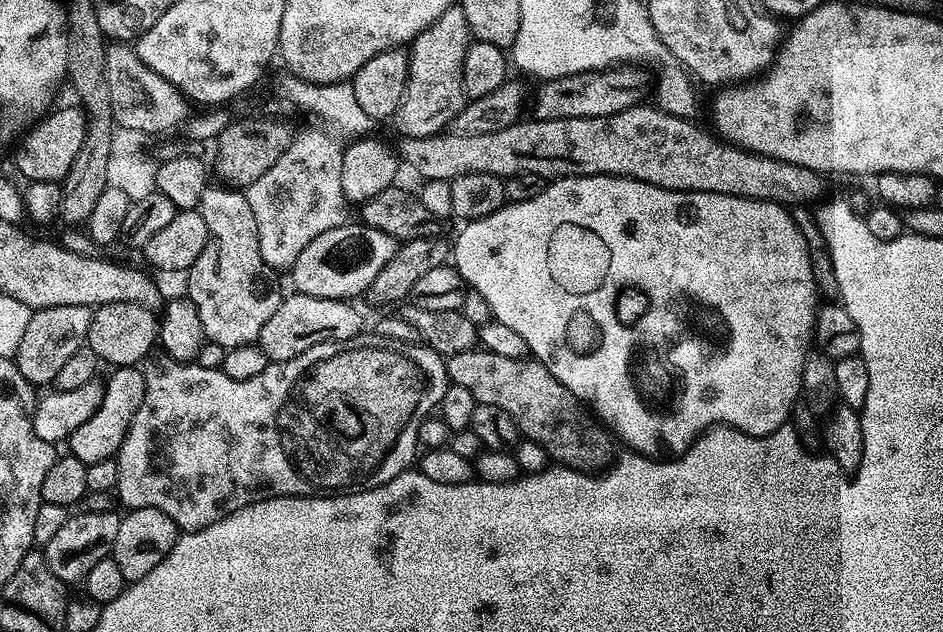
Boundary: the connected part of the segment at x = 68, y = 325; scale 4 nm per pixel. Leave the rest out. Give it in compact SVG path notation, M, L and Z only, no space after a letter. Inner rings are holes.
M50 306L35 309L26 322L26 331L22 334L22 342L18 342L18 350L14 357L18 370L22 370L22 378L26 378L34 386L51 385L58 378L58 370L69 358L85 347L93 309L89 306Z

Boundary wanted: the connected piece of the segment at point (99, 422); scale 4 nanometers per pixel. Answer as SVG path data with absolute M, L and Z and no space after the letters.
M120 366L104 384L104 393L100 405L78 430L68 437L66 444L70 446L71 455L77 456L83 464L94 464L110 460L119 452L130 426L134 422L134 414L138 414L138 406L142 406L142 398L146 390L144 373L136 366Z

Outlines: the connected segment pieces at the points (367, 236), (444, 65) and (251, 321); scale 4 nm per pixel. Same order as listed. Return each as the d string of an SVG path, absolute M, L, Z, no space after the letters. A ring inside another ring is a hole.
M345 222L334 230L326 230L326 234L318 234L302 254L292 263L290 275L292 284L301 296L317 296L331 300L351 301L352 296L363 297L367 293L370 282L390 262L396 253L398 241L390 234L382 234L382 230L367 228L359 222Z
M458 6L446 10L446 14L442 14L433 24L426 26L426 30L418 33L408 52L408 85L394 117L401 137L426 138L443 133L451 120L461 112L466 103L462 86L462 62L466 62L466 50L473 42L466 14Z
M210 186L202 190L199 211L208 227L208 241L198 254L198 262L188 269L188 289L186 295L194 302L198 310L198 318L202 318L202 330L208 340L218 342L225 350L243 344L254 344L259 341L262 334L262 326L274 310L278 310L282 299L282 291L272 281L273 269L262 258L262 250L258 246L258 222L254 222L254 210L250 210L250 202L243 191L232 186Z

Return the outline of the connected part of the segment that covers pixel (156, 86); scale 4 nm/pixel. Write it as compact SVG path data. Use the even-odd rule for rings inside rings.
M112 42L107 45L107 73L110 88L110 106L113 108L115 123L130 130L171 133L189 115L189 101L162 74L154 74L146 62L128 42Z

